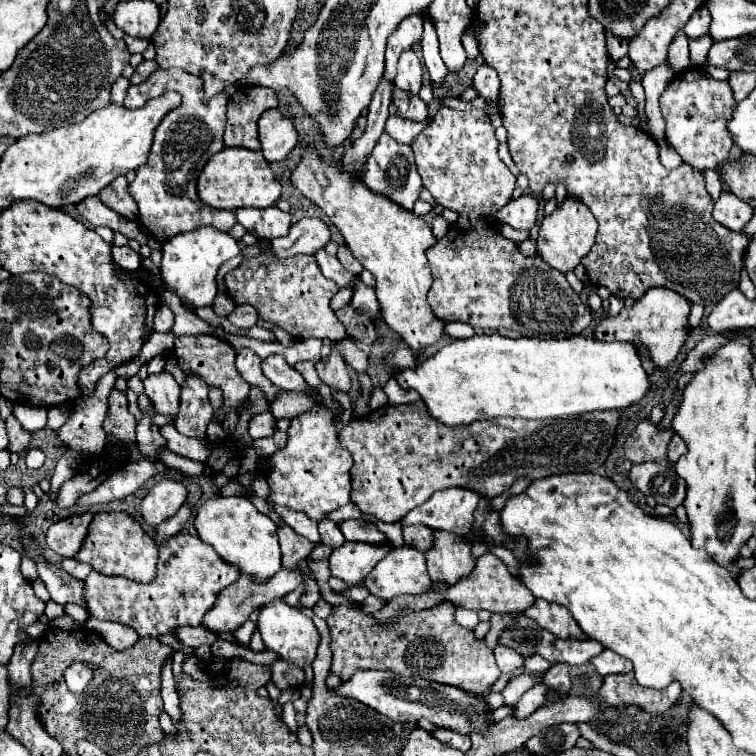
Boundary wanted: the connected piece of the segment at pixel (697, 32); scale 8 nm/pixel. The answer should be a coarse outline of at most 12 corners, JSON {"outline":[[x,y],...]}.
{"outline":[[706,6],[690,16],[684,32],[698,38],[710,28],[710,12]]}

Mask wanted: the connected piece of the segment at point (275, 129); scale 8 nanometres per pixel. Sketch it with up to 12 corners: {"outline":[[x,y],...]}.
{"outline":[[276,108],[260,116],[262,154],[284,160],[298,142]]}

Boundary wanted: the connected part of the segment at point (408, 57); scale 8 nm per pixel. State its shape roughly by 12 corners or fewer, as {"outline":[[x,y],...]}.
{"outline":[[414,50],[398,60],[396,88],[418,94],[422,62]]}

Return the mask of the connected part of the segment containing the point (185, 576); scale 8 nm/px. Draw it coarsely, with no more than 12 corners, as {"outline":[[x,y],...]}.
{"outline":[[180,532],[140,584],[90,572],[90,616],[140,636],[200,626],[240,578],[210,544]]}

